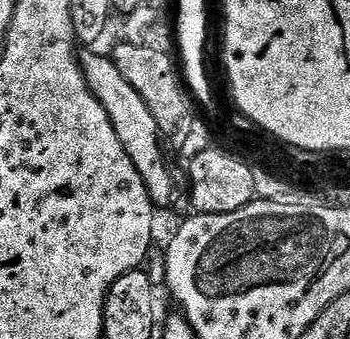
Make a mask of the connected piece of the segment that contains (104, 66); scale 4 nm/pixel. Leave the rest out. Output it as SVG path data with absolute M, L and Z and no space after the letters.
M103 54L82 55L81 65L88 88L101 104L101 108L105 108L113 124L113 132L117 132L117 140L121 140L129 160L133 160L149 192L152 206L162 208L169 205L175 198L175 182L171 179L171 170L167 167L166 160L163 159L164 143L161 141L157 120L153 120L153 112L149 112L149 104L145 104L137 88L133 88L133 84L129 84L129 80L121 76L114 57L107 55L106 58Z

